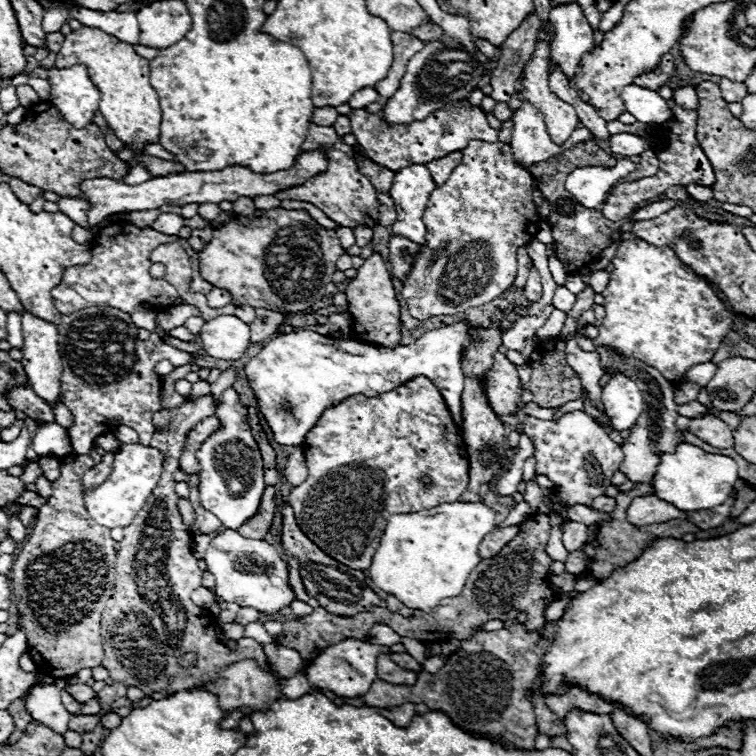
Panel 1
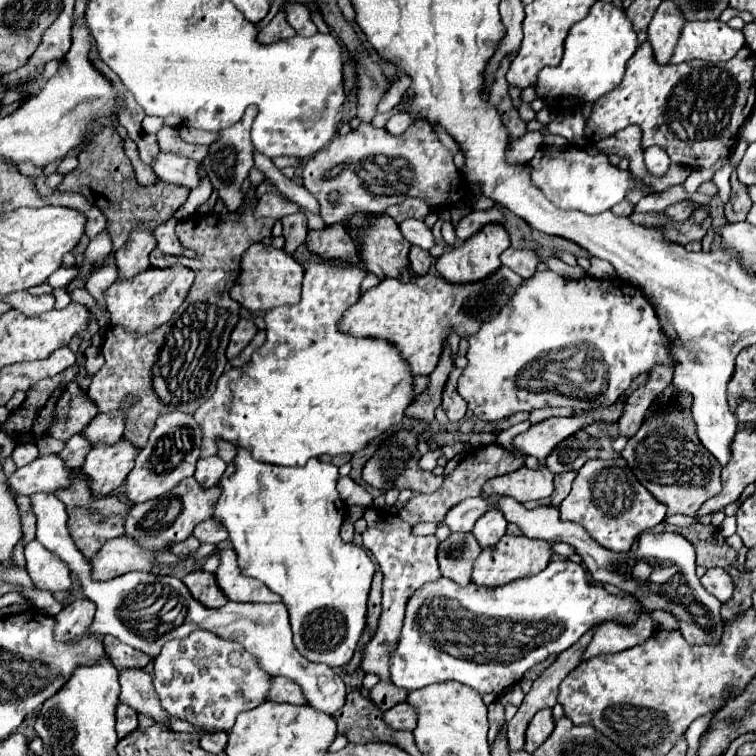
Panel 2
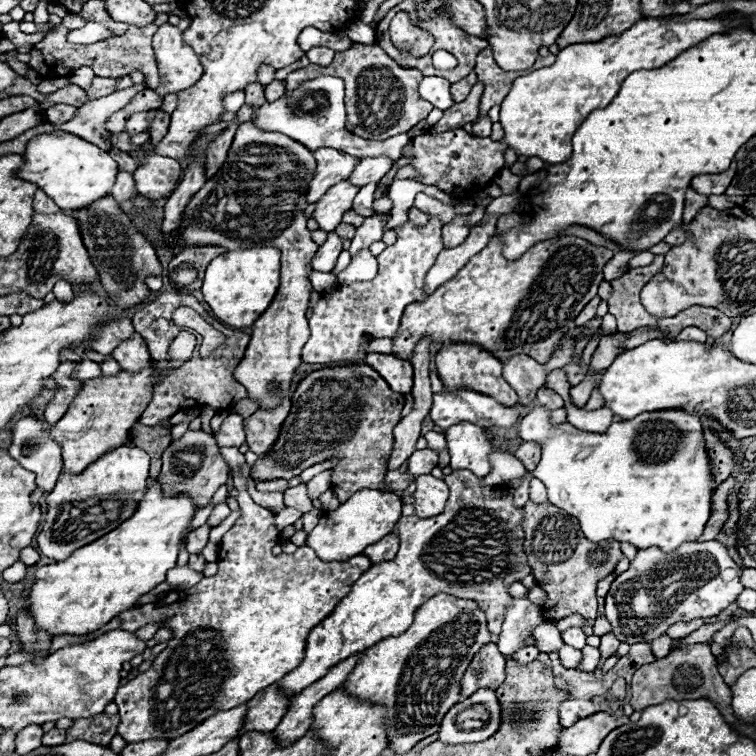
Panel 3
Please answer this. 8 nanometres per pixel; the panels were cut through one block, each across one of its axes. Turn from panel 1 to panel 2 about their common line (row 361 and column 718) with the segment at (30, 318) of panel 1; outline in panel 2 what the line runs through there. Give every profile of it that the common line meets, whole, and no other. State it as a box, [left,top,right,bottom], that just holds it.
[670,20,746,64]

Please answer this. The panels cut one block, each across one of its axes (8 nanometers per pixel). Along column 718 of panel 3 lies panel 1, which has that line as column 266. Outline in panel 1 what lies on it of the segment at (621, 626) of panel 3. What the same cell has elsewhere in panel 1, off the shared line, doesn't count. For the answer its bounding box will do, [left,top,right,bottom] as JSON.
[204,530,294,614]

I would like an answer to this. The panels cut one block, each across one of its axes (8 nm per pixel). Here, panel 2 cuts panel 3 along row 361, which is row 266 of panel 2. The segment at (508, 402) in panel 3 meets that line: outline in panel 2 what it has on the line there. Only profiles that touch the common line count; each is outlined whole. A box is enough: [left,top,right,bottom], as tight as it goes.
[436,222,510,282]

